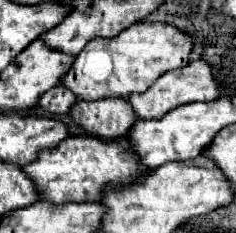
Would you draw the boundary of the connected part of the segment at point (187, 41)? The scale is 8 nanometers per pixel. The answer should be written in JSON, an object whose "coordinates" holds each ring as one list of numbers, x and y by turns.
{"coordinates":[[160,21,134,23,132,27,128,27,114,39,92,39,82,49,82,53,78,55,78,59,74,61,70,71,62,77,62,85,66,85,70,91,76,93,78,99,84,99,84,101,96,101,96,99,104,99,104,97,124,97,126,99,126,97,130,97,130,93,144,93,146,89,150,89,150,85,166,71,176,69,176,67,186,67,192,45,194,43,192,43,190,35,186,35,184,31,180,31,178,27,174,27,170,23,160,23]]}

